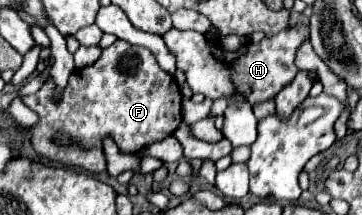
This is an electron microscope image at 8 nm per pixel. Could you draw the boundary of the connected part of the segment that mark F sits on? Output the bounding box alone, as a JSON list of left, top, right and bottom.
[23,40,183,172]

